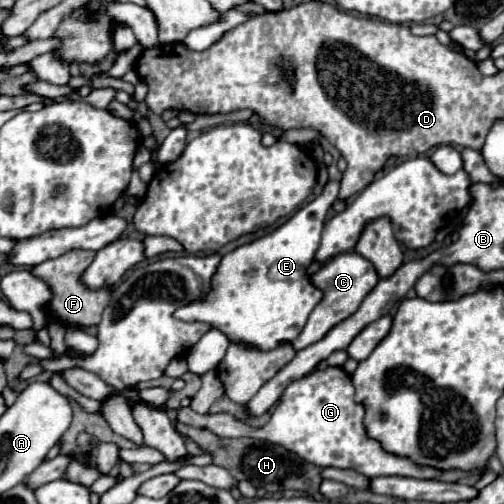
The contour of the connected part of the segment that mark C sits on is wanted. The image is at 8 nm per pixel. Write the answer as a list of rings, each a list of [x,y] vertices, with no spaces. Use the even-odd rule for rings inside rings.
[[[349,251],[349,253],[335,255],[333,259],[327,259],[321,265],[321,269],[309,277],[309,281],[311,281],[313,287],[317,287],[323,293],[323,297],[315,305],[315,309],[311,311],[311,315],[309,315],[309,319],[307,319],[303,331],[301,331],[301,337],[291,341],[291,347],[295,351],[301,351],[301,349],[321,341],[337,323],[351,317],[359,309],[365,295],[379,283],[379,275],[377,275],[375,267],[367,259],[361,259],[361,255]]]

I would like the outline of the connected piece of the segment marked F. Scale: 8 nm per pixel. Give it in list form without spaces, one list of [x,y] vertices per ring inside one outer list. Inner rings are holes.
[[[69,251],[69,255],[61,255],[57,259],[49,259],[37,267],[31,269],[35,277],[45,281],[53,293],[49,305],[43,309],[45,315],[53,321],[59,321],[65,327],[91,327],[101,321],[101,313],[107,307],[111,299],[111,287],[101,287],[101,289],[89,289],[83,281],[81,275],[85,269],[93,263],[95,253],[93,251]]]

